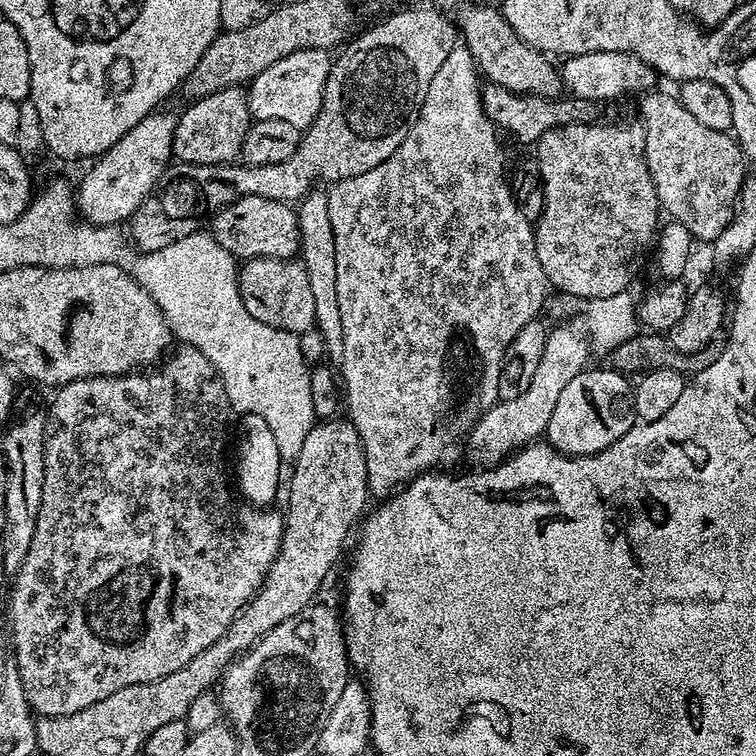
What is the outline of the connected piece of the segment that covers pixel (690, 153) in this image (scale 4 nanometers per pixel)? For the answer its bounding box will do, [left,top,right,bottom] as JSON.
[639,91,748,242]

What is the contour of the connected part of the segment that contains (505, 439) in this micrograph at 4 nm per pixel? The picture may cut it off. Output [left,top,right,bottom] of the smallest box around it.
[468,322,590,469]

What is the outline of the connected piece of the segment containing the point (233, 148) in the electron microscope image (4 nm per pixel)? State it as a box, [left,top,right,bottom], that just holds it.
[172,87,254,164]

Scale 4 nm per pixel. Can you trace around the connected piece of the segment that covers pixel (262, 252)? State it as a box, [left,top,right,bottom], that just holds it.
[210,196,300,261]

